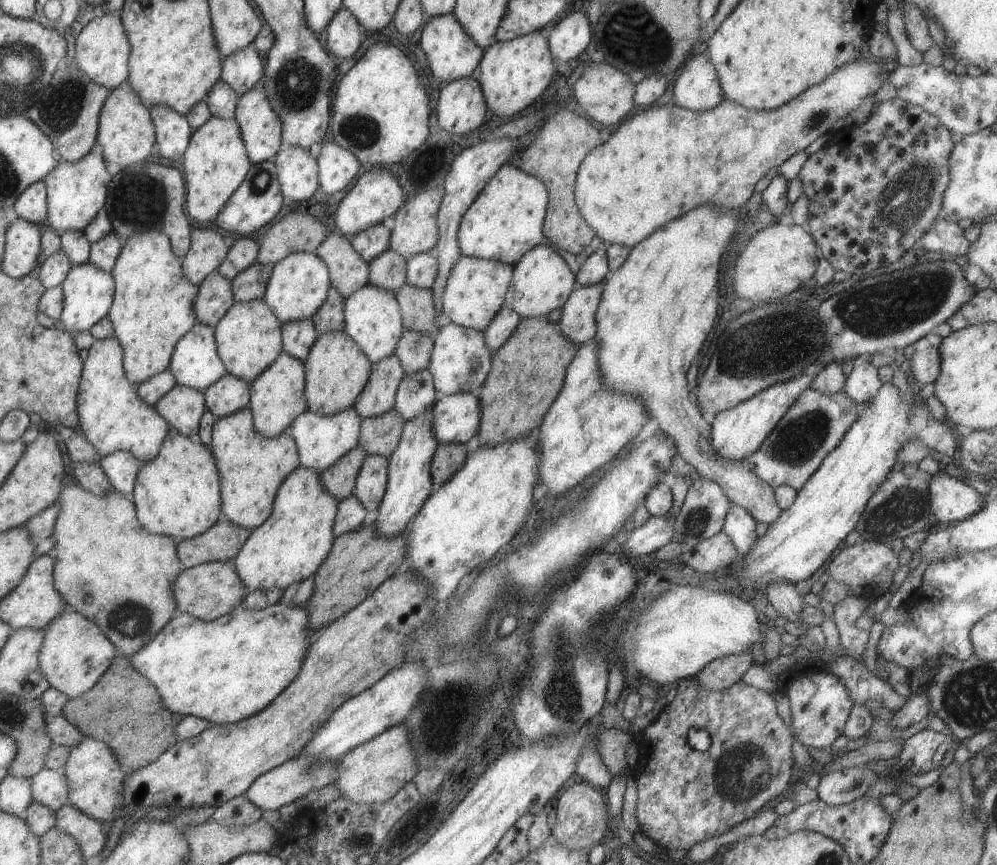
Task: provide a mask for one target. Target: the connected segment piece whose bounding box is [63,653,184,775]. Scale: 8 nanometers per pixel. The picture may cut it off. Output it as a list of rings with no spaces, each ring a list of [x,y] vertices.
[[[120,653],[113,658],[106,672],[89,691],[68,699],[68,702],[64,705],[63,713],[85,736],[104,741],[115,752],[119,765],[122,765],[128,775],[157,761],[158,757],[167,748],[179,741],[175,733],[175,726],[184,718],[182,715],[165,709],[158,689],[155,688],[154,684],[131,665],[129,657]]]

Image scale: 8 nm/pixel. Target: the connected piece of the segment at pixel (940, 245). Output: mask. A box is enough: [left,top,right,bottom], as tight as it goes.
[912,215,969,256]

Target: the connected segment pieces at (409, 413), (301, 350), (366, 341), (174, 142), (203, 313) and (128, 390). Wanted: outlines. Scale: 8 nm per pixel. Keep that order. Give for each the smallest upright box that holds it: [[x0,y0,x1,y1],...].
[[395,369,439,421],[281,318,318,361],[345,283,405,363],[149,105,194,161],[195,270,235,327],[77,337,171,464]]

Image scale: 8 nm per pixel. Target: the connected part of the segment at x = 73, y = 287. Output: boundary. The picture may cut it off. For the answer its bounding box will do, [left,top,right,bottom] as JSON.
[59,260,115,336]

